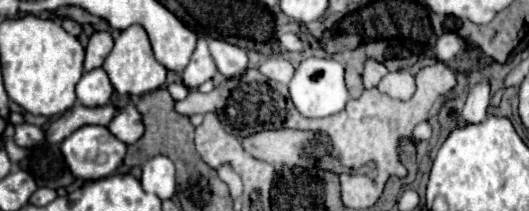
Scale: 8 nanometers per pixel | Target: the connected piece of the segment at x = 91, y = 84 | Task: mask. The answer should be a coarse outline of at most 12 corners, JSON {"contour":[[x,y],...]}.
{"contour":[[102,68],[84,72],[76,96],[84,106],[104,106],[114,88]]}

